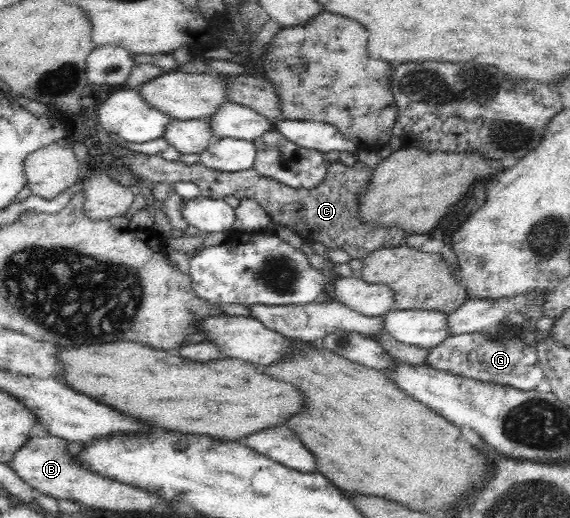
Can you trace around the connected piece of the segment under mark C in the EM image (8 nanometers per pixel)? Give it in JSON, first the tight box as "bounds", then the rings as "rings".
{"bounds":[120,152,404,261],"rings":[[[132,152],[126,157],[120,157],[121,163],[127,165],[130,171],[137,173],[141,179],[154,184],[174,184],[177,181],[191,181],[200,189],[200,195],[206,198],[223,199],[232,195],[237,199],[250,197],[255,199],[266,210],[273,223],[288,227],[303,240],[348,253],[351,259],[363,261],[372,251],[380,248],[391,248],[404,244],[404,230],[400,228],[378,228],[374,224],[362,224],[358,220],[358,195],[368,187],[372,170],[362,162],[348,167],[338,161],[330,162],[322,181],[312,189],[294,189],[270,177],[260,175],[253,167],[244,171],[232,173],[221,172],[206,167],[198,161],[192,165],[180,161],[166,161],[162,157],[140,152]]]}

